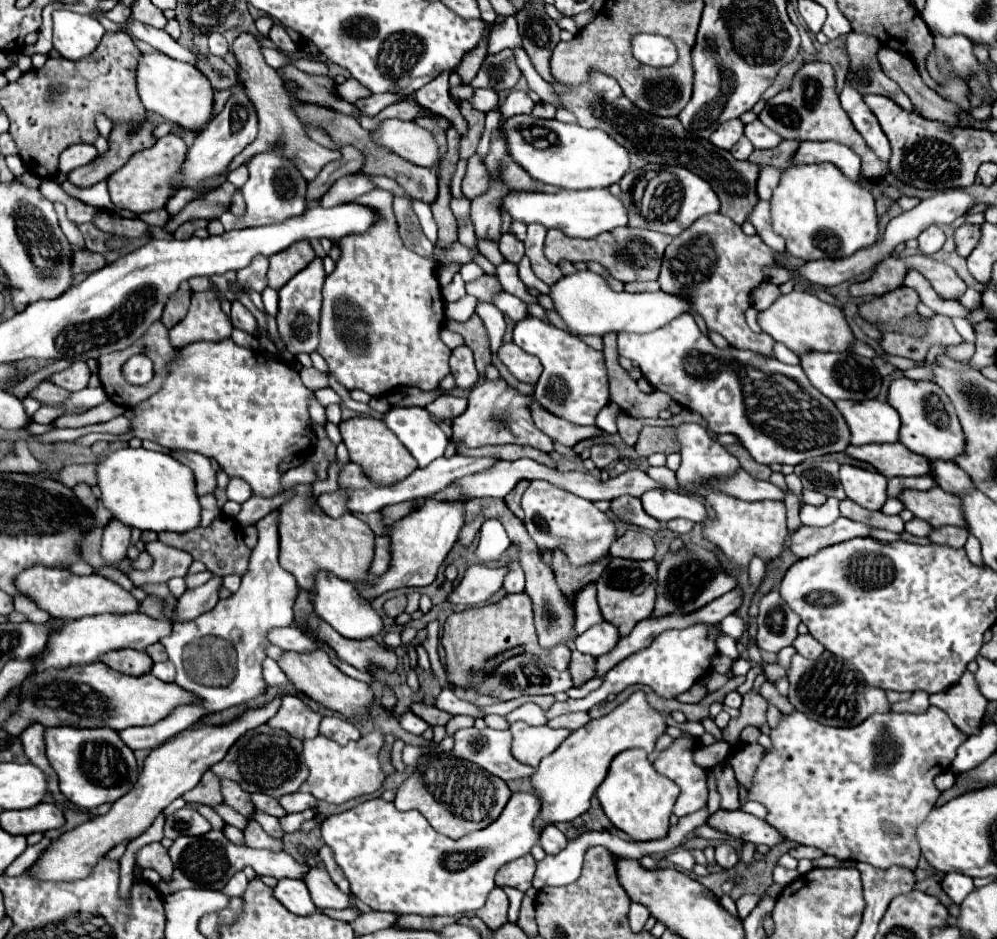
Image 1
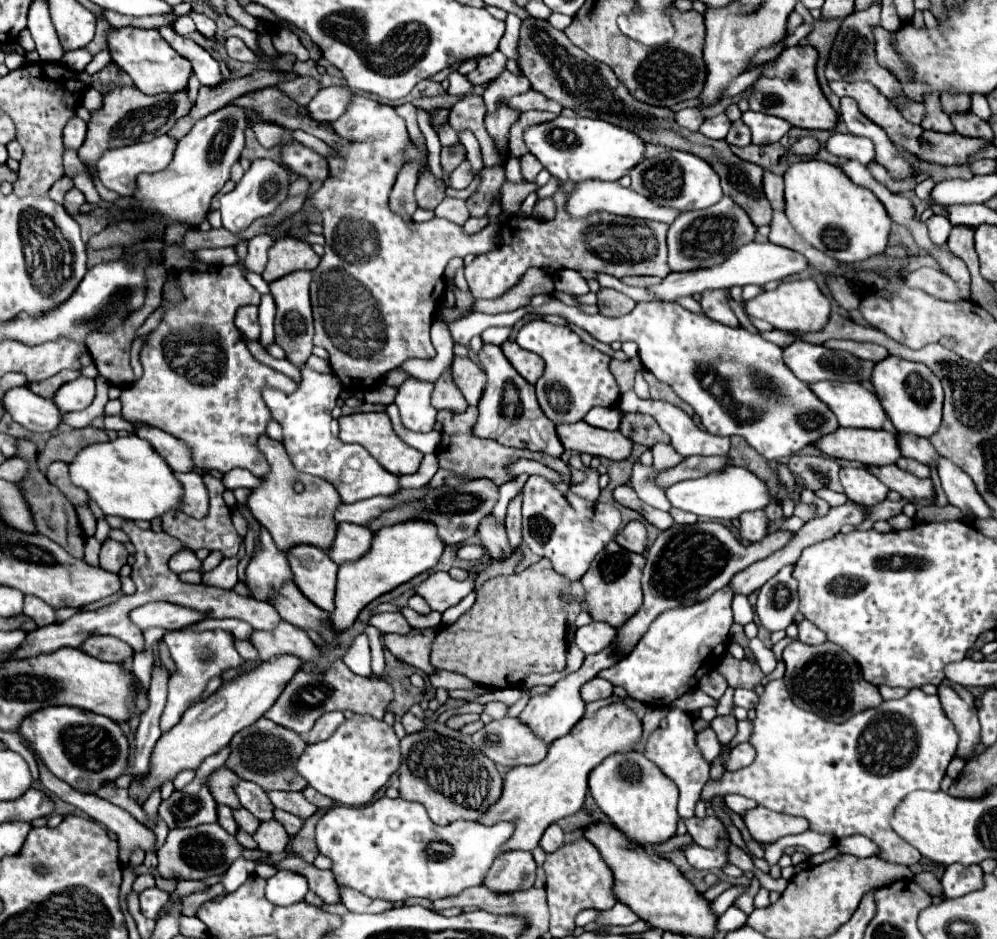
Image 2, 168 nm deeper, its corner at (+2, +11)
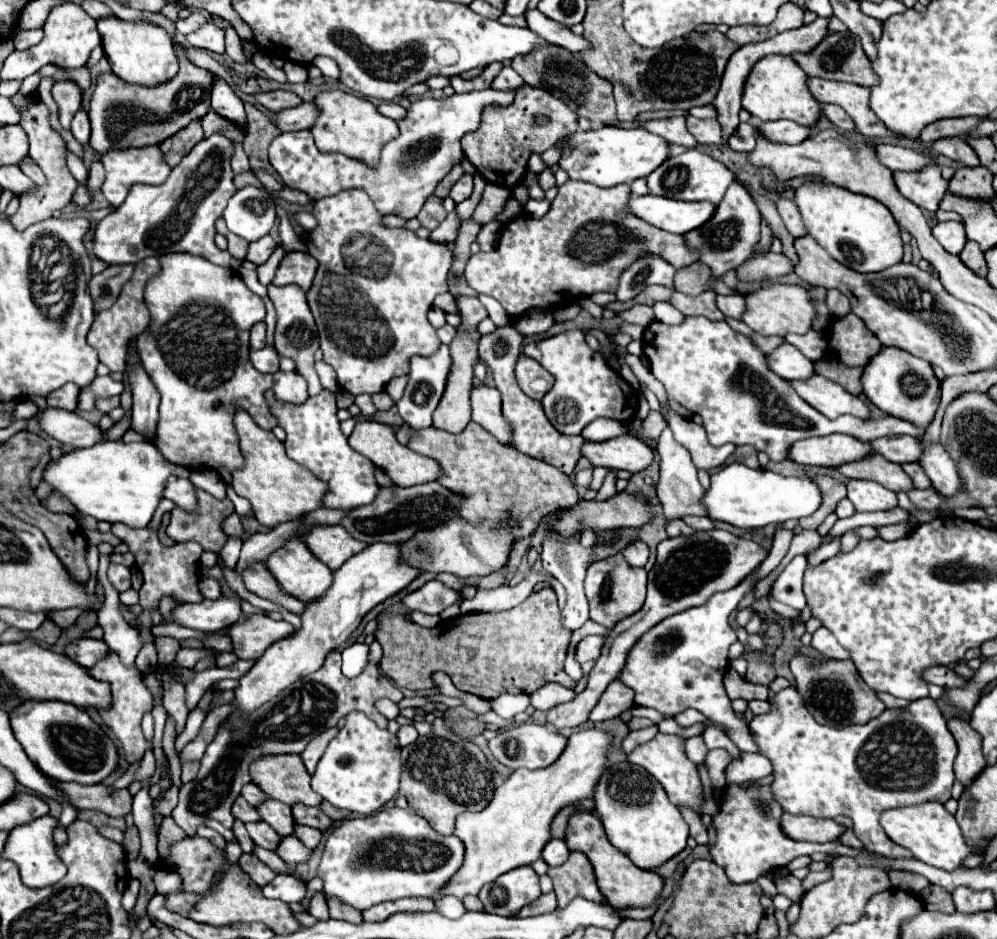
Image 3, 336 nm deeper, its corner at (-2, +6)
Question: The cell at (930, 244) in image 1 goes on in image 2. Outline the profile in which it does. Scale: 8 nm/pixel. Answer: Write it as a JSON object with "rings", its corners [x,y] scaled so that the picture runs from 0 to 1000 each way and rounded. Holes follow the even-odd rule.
{"rings":[[[934,230],[930,236],[930,243],[932,243],[932,251],[934,256],[940,260],[940,262],[946,262],[950,260],[950,253],[952,253],[952,247],[954,247],[954,236],[948,232],[948,230]]]}

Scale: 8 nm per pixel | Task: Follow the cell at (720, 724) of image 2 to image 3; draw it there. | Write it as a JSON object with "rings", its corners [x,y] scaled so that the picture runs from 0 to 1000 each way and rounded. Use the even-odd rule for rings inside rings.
{"rings":[[[715,798],[707,806],[707,813],[711,817],[711,825],[713,825],[717,842],[727,838],[727,817],[731,815],[731,810],[733,810],[733,804],[727,798]]]}

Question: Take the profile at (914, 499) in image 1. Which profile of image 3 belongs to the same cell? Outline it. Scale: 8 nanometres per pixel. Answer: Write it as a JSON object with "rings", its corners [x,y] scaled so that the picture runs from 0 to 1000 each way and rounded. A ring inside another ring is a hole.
{"rings":[[[876,482],[870,489],[864,489],[858,493],[848,493],[842,497],[842,502],[852,510],[880,512],[898,525],[902,525],[902,523],[912,525],[914,521],[918,521],[918,517],[914,517],[914,508],[910,508],[906,504],[904,495],[898,495],[890,489],[886,489],[882,482]]]}

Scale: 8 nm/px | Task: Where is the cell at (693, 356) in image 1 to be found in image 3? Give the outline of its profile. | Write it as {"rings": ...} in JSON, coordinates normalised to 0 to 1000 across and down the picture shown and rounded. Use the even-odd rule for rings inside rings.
{"rings":[[[687,338],[681,346],[669,346],[663,342],[655,342],[649,346],[645,355],[645,376],[651,384],[653,397],[665,408],[671,423],[689,433],[693,440],[705,446],[705,455],[709,459],[713,474],[755,474],[759,480],[771,485],[773,491],[787,491],[793,474],[801,468],[811,468],[819,463],[834,463],[834,461],[848,461],[860,465],[864,470],[876,470],[888,463],[916,463],[924,465],[926,459],[918,453],[904,448],[900,444],[886,444],[886,446],[860,446],[854,442],[846,442],[842,446],[829,446],[819,436],[815,436],[809,427],[805,427],[793,408],[783,404],[775,397],[769,389],[769,378],[747,357],[735,353],[727,342],[711,342],[709,338]]]}

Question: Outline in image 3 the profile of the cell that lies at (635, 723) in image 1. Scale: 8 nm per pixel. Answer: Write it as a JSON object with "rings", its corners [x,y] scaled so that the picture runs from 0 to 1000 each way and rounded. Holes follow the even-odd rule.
{"rings":[[[579,778],[571,785],[569,798],[565,798],[561,810],[541,821],[515,821],[513,827],[496,840],[492,857],[488,857],[484,866],[460,868],[456,889],[466,898],[466,919],[434,957],[446,953],[456,953],[458,957],[478,953],[486,940],[496,938],[501,932],[539,917],[547,898],[553,894],[553,874],[561,862],[595,847],[597,836],[609,817],[609,800],[613,789],[615,783],[611,778]]]}

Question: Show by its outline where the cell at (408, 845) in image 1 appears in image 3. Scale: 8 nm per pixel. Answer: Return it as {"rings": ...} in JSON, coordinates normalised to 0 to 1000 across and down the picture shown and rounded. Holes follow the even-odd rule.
{"rings":[[[386,859],[374,868],[338,876],[326,898],[318,932],[326,940],[326,955],[338,955],[364,970],[402,955],[434,955],[460,928],[464,913],[460,891],[440,889],[412,859]]]}

